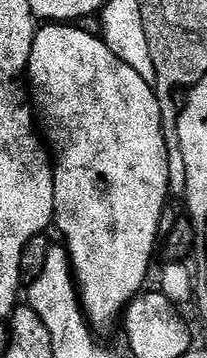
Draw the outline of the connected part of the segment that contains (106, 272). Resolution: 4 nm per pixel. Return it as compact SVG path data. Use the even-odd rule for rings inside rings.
M46 23L35 32L28 70L28 97L36 110L37 124L41 126L44 133L44 128L46 128L45 136L48 138L49 148L52 150L54 167L53 224L56 229L58 225L59 231L66 236L64 245L68 250L68 261L72 266L73 276L76 278L76 288L80 294L82 308L85 310L85 315L91 326L110 325L117 317L119 320L123 316L126 306L143 292L142 284L146 281L146 272L149 271L150 260L154 257L154 244L159 244L160 241L158 236L160 213L168 204L170 197L167 151L164 143L164 127L162 126L162 102L158 100L155 86L149 81L140 79L140 75L136 75L136 71L132 71L132 67L128 67L128 63L124 63L108 48L101 36L88 35L88 31L80 31L77 24L74 23Z

